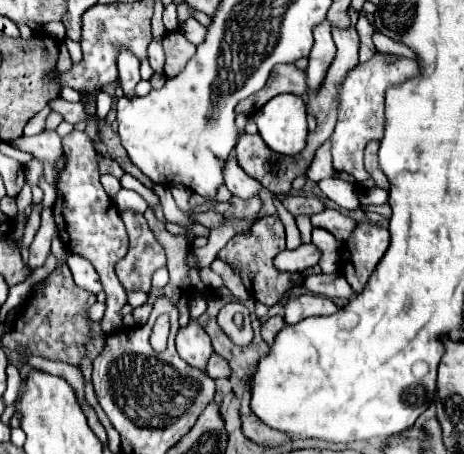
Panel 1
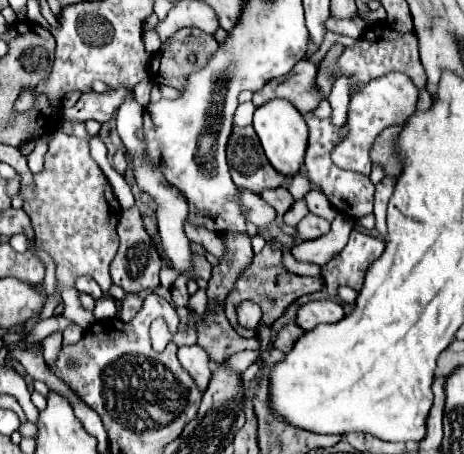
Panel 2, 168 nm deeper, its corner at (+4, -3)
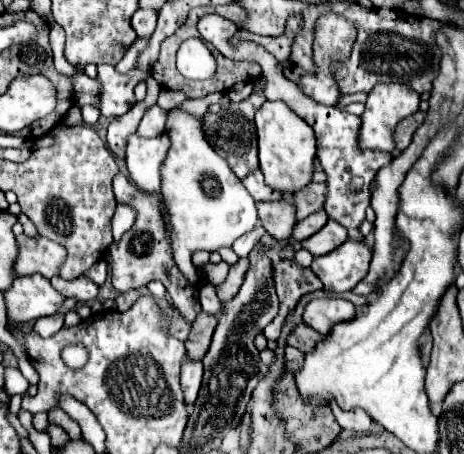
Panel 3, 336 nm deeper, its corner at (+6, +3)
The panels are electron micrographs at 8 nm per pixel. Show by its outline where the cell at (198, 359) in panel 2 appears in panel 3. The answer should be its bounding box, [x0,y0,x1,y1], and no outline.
[181,358,203,404]

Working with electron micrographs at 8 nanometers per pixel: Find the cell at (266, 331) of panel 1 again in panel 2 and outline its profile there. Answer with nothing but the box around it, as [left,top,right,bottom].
[271,322,303,352]

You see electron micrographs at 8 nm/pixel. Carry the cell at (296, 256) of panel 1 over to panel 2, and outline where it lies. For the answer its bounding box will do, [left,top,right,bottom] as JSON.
[291,214,355,266]

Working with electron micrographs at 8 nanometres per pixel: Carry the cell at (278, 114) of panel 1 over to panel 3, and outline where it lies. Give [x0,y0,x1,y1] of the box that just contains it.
[257,102,315,196]

